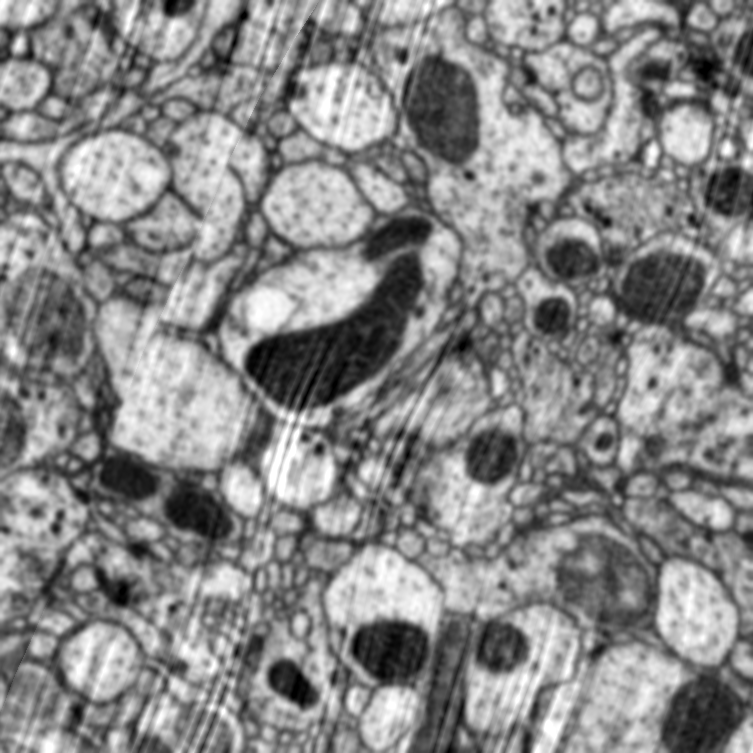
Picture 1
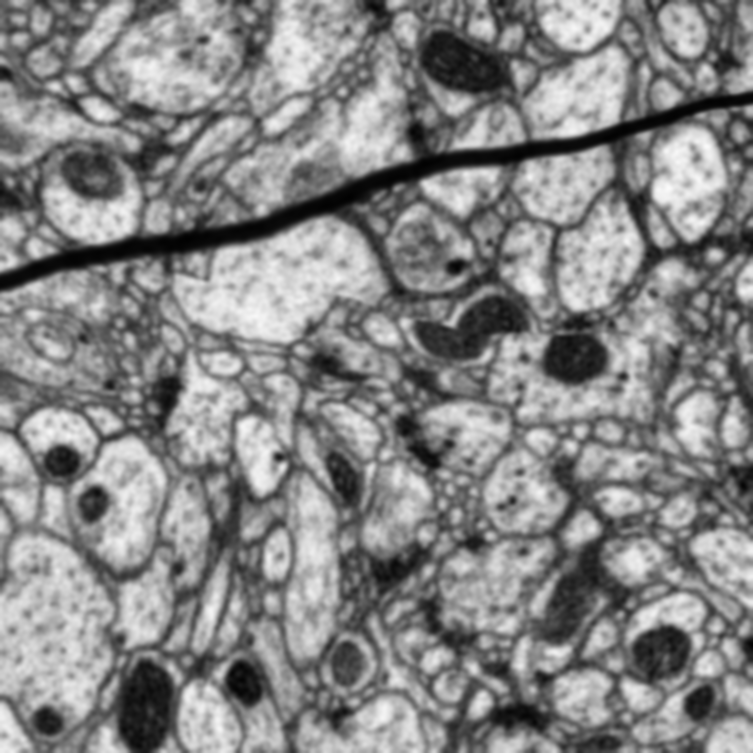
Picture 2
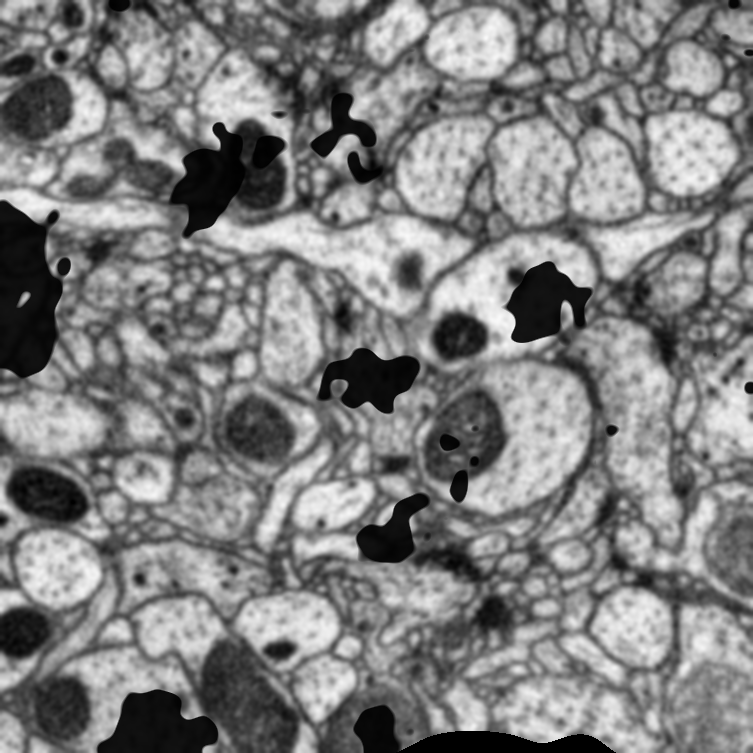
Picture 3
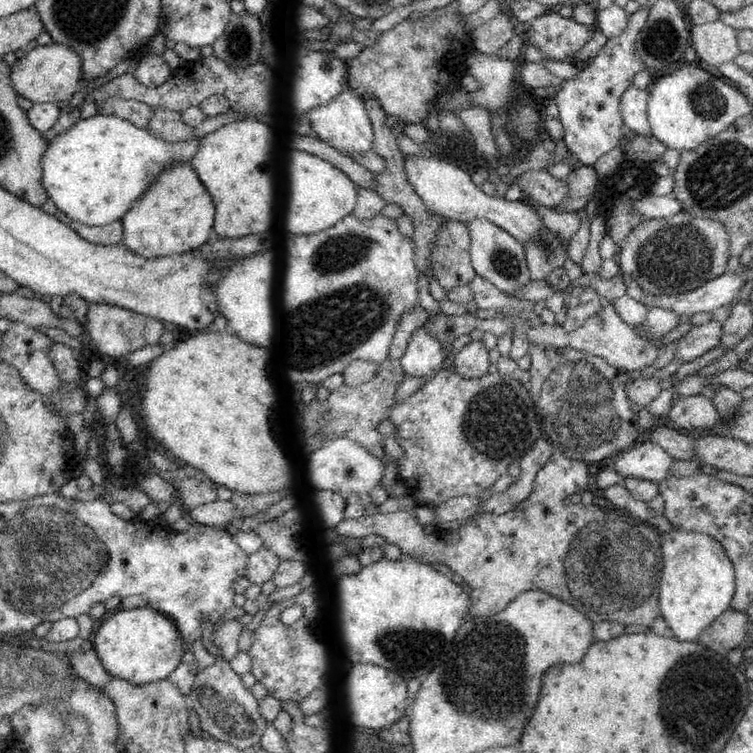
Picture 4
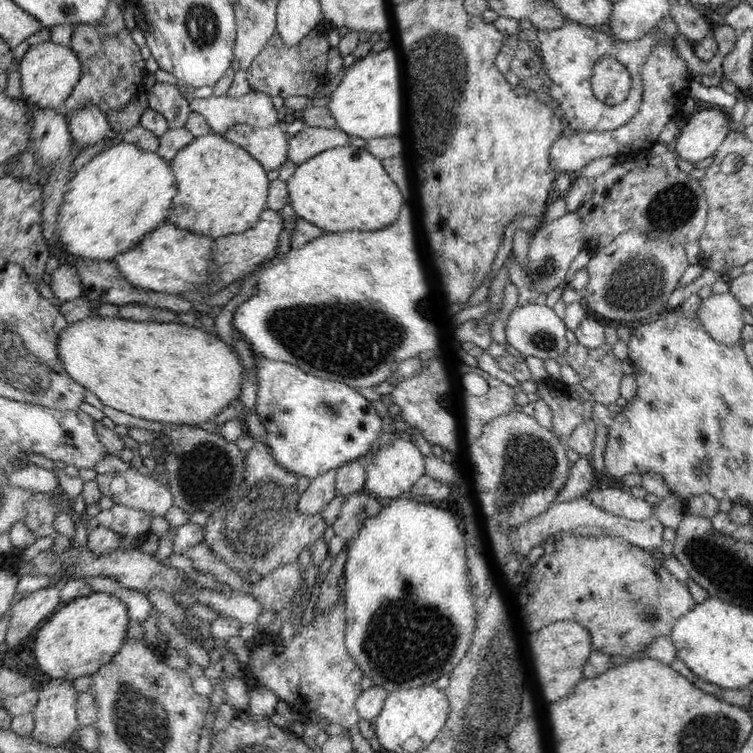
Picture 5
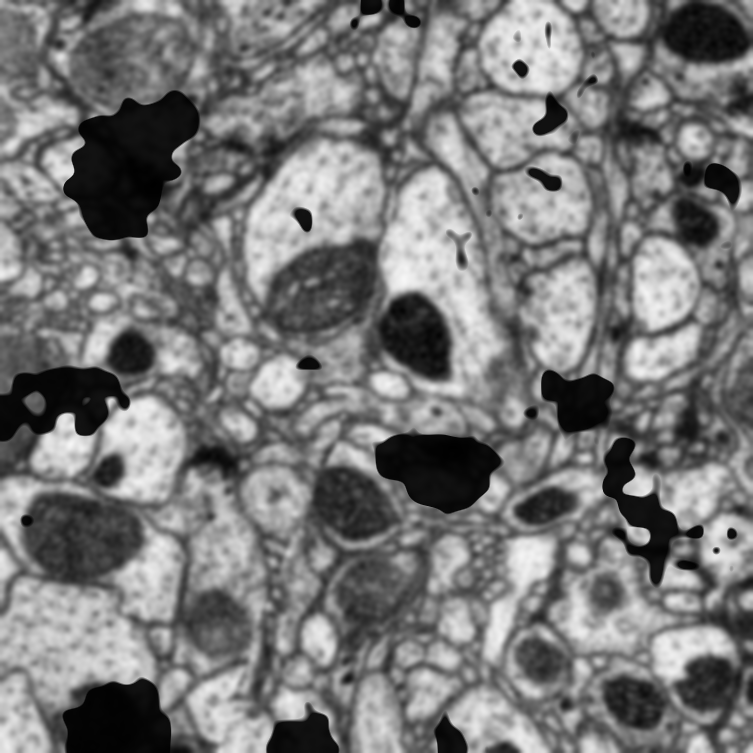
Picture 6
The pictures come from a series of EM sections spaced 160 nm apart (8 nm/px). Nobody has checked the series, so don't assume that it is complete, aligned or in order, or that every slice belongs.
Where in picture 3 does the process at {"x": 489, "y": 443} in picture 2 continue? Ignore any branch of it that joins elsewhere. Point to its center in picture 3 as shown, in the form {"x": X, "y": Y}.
{"x": 293, "y": 321}

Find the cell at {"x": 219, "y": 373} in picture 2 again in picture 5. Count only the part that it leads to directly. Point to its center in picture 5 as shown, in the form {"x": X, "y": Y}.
{"x": 393, "y": 469}

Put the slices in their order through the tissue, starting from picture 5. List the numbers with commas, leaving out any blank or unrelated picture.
5, 1, 4, 6, 3, 2

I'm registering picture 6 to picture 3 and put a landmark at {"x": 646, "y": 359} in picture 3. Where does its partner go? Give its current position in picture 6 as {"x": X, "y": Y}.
{"x": 344, "y": 80}

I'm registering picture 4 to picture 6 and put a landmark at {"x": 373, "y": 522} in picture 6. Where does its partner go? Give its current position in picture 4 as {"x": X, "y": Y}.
{"x": 513, "y": 398}

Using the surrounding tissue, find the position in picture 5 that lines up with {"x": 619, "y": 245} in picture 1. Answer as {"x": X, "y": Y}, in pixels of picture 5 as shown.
{"x": 592, "y": 246}

